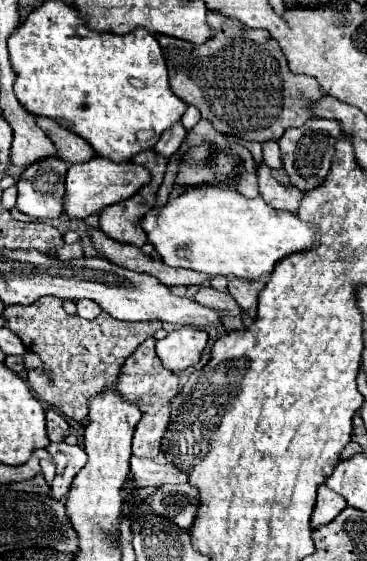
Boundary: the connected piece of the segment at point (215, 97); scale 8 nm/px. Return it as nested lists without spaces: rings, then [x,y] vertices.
[[[222,18],[216,22],[216,34],[204,44],[192,44],[164,34],[158,34],[156,40],[162,46],[162,54],[168,64],[172,92],[176,92],[178,98],[182,98],[186,104],[194,104],[200,114],[208,118],[222,134],[232,134],[242,140],[256,140],[262,144],[268,140],[278,142],[288,128],[300,128],[314,118],[312,108],[322,98],[318,80],[312,76],[294,74],[288,68],[284,52],[268,34],[268,30],[254,30],[236,18]]]

